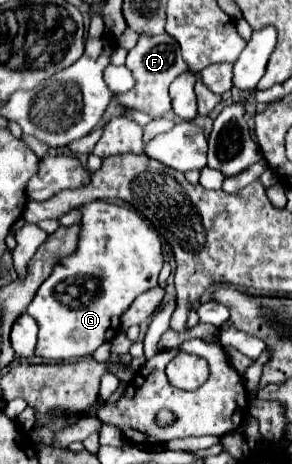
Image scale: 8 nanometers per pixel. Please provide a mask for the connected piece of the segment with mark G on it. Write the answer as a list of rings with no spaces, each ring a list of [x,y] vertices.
[[[92,201],[82,211],[78,249],[60,261],[40,285],[28,305],[40,333],[36,355],[46,359],[70,359],[92,355],[102,343],[120,331],[120,315],[144,291],[158,285],[162,271],[162,243],[158,231],[133,208]]]

